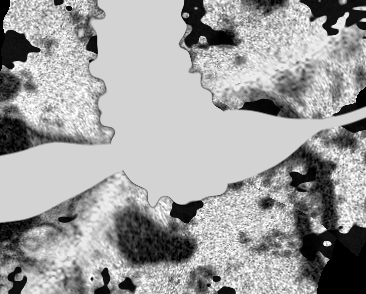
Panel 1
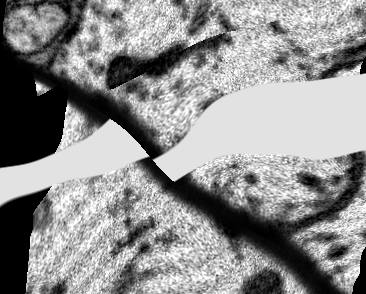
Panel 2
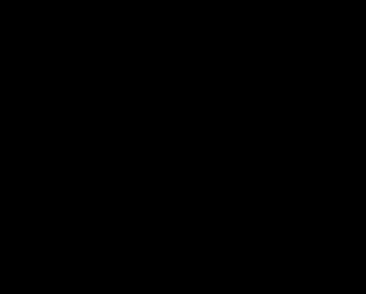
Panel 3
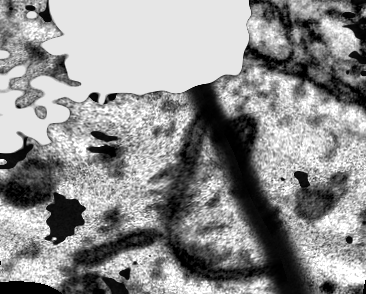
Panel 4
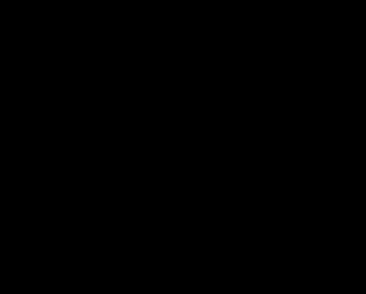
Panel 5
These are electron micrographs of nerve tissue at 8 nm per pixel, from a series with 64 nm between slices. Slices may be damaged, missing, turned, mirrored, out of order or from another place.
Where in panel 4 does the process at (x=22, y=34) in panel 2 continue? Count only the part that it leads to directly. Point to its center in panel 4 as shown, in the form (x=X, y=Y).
(x=259, y=26)

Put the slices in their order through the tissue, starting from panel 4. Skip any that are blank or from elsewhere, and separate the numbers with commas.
4, 2, 1

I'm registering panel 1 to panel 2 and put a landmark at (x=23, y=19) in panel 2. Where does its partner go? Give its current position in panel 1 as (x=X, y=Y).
(x=37, y=248)

